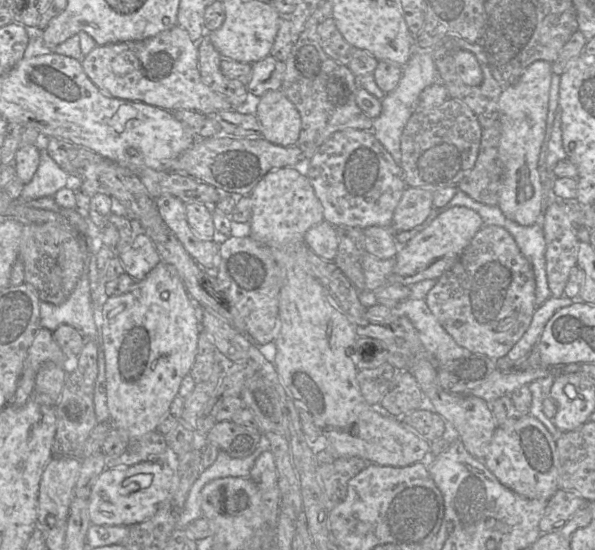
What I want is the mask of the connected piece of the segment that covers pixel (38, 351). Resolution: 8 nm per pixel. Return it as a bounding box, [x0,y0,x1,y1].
[23,327,76,379]

